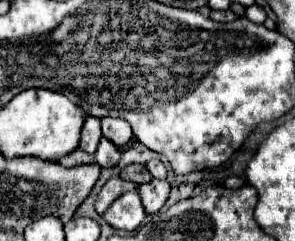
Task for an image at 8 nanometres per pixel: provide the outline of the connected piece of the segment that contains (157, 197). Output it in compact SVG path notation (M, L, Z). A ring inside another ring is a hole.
M152 178L150 182L140 184L138 194L142 196L144 210L146 210L148 214L156 214L156 212L162 210L162 206L164 206L166 200L168 200L170 182L168 182L168 180L156 180L156 178Z

